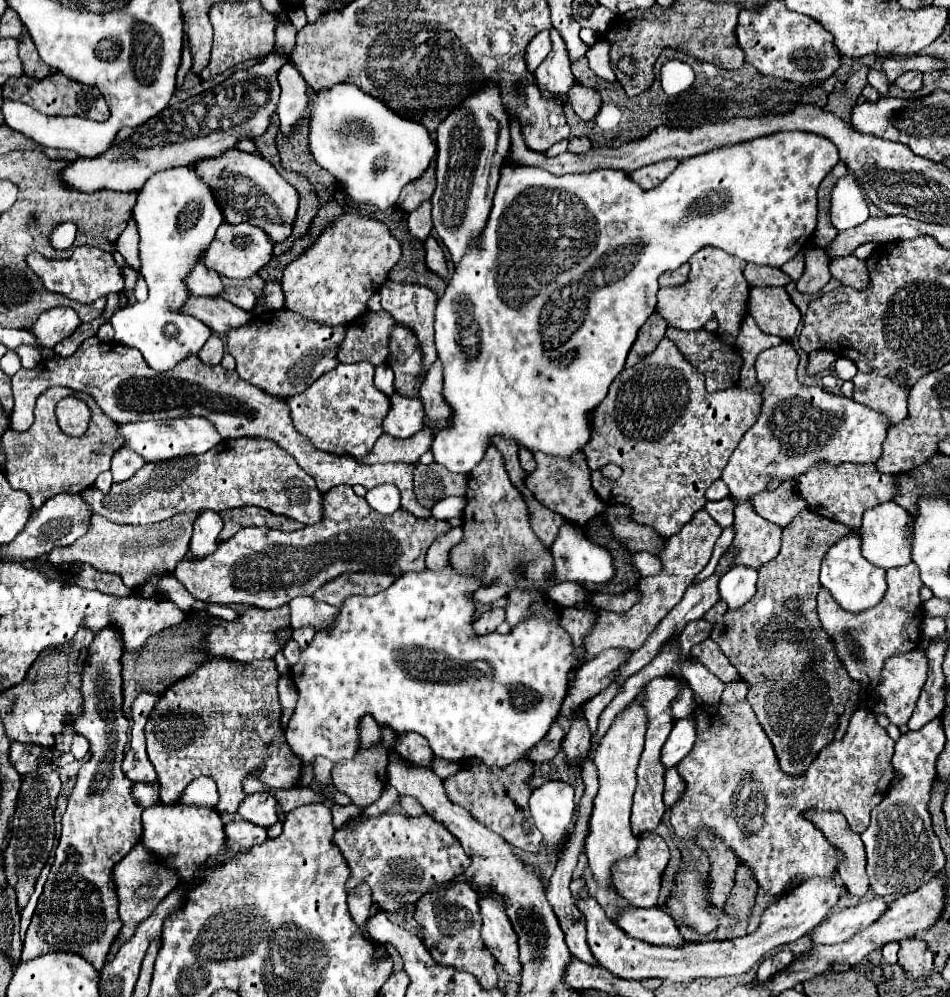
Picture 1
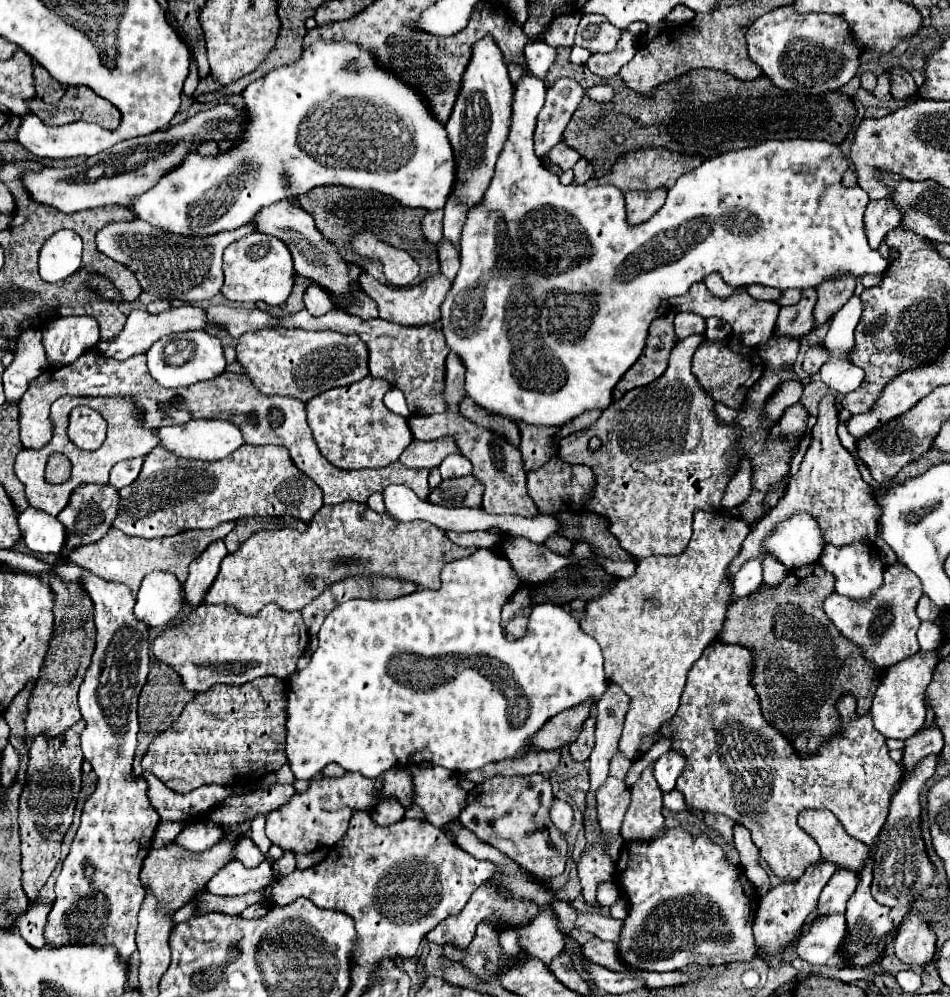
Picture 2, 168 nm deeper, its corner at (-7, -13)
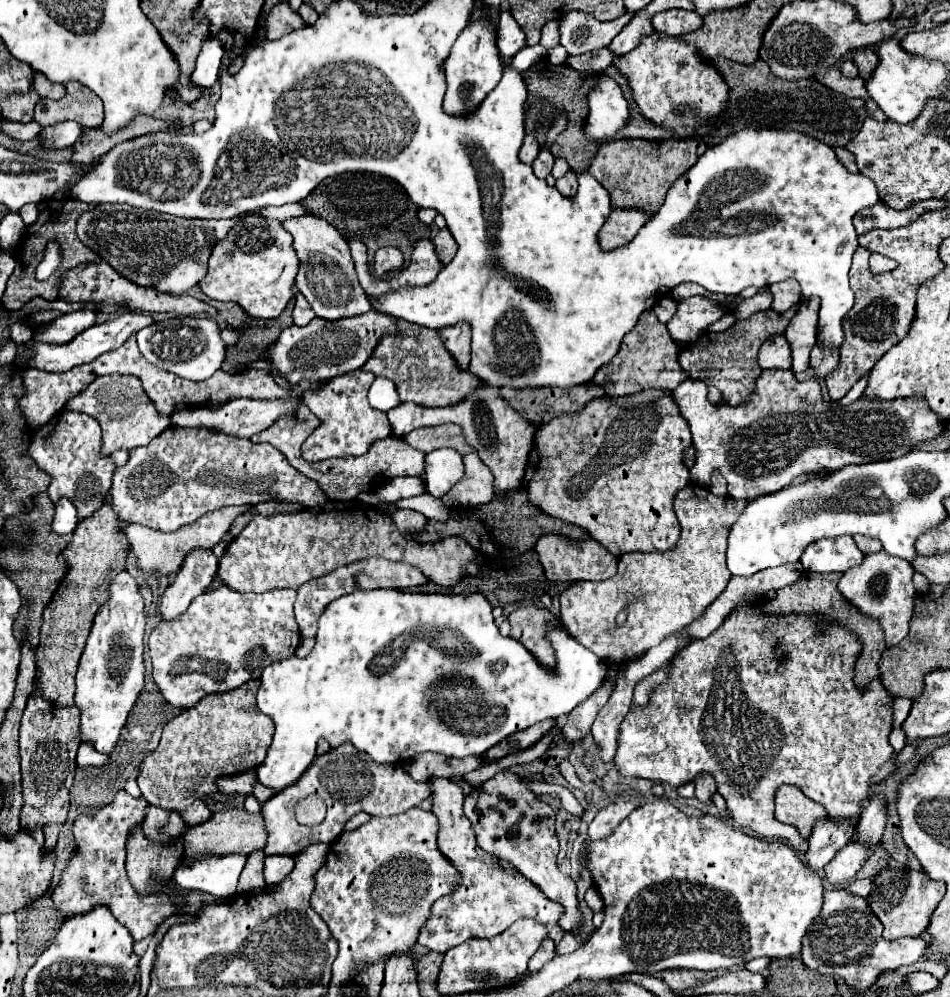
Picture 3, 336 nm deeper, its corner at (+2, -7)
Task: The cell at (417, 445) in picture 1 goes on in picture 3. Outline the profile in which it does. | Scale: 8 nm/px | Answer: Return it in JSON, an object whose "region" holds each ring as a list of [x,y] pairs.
{"region":[[[445,423],[437,427],[419,427],[413,429],[409,435],[405,435],[403,439],[423,453],[429,453],[431,449],[439,449],[439,447],[453,447],[461,455],[475,451],[471,445],[467,445],[463,429],[455,423]]]}

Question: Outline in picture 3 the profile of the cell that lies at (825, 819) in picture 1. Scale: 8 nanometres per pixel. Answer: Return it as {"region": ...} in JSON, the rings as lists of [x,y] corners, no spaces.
{"region":[[[781,785],[775,791],[775,819],[781,823],[789,823],[797,827],[801,837],[809,837],[811,825],[817,819],[827,819],[823,805],[811,801],[805,797],[797,787],[793,785]]]}

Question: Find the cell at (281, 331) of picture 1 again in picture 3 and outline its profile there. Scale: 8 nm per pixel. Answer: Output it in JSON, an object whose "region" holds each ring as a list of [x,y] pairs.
{"region":[[[369,311],[365,315],[339,319],[339,321],[325,321],[315,317],[305,327],[293,325],[283,329],[277,343],[267,351],[267,361],[273,363],[279,375],[289,379],[291,385],[297,385],[297,381],[301,379],[327,381],[337,375],[345,375],[349,371],[361,369],[365,361],[371,357],[377,343],[389,333],[397,333],[397,319],[383,313]]]}

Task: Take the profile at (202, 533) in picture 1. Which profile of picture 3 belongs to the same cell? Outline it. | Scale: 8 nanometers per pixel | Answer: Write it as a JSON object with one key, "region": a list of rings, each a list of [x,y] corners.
{"region":[[[195,549],[185,557],[175,581],[165,589],[159,605],[163,621],[171,621],[187,611],[191,601],[209,587],[217,573],[217,557],[209,549]]]}

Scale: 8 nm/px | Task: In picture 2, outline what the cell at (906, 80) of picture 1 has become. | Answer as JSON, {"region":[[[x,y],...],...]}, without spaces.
{"region":[[[892,69],[892,97],[896,101],[908,101],[910,97],[918,95],[918,85],[914,83],[912,75],[904,69]]]}

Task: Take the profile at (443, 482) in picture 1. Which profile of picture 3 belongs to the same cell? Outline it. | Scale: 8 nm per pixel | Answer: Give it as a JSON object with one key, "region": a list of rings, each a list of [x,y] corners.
{"region":[[[477,453],[465,455],[465,475],[463,479],[443,497],[447,507],[467,507],[481,505],[493,499],[493,473],[479,459]]]}

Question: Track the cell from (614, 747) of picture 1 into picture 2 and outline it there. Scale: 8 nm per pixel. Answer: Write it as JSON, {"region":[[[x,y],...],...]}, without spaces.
{"region":[[[698,511],[698,513],[694,515],[694,533],[692,533],[692,539],[690,539],[688,547],[686,547],[680,555],[652,555],[652,557],[646,557],[646,559],[638,561],[634,579],[620,579],[618,585],[616,585],[612,591],[608,591],[606,595],[602,595],[602,597],[598,597],[598,599],[594,599],[594,601],[588,601],[586,617],[580,621],[580,627],[582,627],[584,633],[588,633],[590,637],[594,637],[594,639],[598,641],[600,649],[602,649],[602,653],[604,653],[606,679],[608,679],[610,683],[620,685],[622,691],[624,691],[626,695],[630,695],[630,699],[632,699],[632,701],[630,701],[628,715],[626,715],[626,721],[624,721],[624,731],[622,731],[622,737],[620,737],[620,753],[622,753],[624,757],[628,757],[630,763],[636,763],[638,759],[644,757],[644,753],[642,753],[642,749],[640,749],[642,741],[644,741],[644,739],[652,739],[652,741],[660,739],[660,729],[662,729],[662,725],[664,725],[664,723],[670,723],[670,721],[674,719],[674,715],[676,715],[676,711],[678,711],[678,705],[680,705],[680,695],[682,695],[682,691],[684,691],[686,675],[688,675],[690,667],[694,665],[694,661],[700,659],[702,651],[710,645],[710,641],[716,639],[718,627],[722,625],[722,615],[726,615],[726,607],[730,605],[732,595],[734,595],[734,593],[732,593],[732,583],[728,583],[728,585],[724,583],[726,567],[728,567],[728,563],[734,559],[734,555],[738,555],[740,545],[742,545],[742,541],[746,539],[748,533],[750,533],[750,529],[748,529],[748,523],[746,523],[746,521],[726,519],[724,513],[720,513],[720,511],[710,511],[710,513],[708,513],[708,511]]]}

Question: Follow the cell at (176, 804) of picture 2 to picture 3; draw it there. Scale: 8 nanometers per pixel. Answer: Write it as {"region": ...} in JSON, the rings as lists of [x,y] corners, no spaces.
{"region":[[[245,771],[241,775],[225,777],[219,781],[219,793],[229,795],[229,793],[241,793],[241,795],[251,795],[253,787],[257,783],[257,771]]]}

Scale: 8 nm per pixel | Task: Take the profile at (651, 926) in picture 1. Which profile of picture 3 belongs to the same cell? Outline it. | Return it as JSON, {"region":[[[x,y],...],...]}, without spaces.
{"region":[[[449,779],[429,781],[433,789],[433,813],[439,819],[437,845],[441,855],[453,863],[461,875],[461,885],[455,893],[435,901],[425,925],[419,929],[417,943],[437,953],[445,953],[455,945],[471,937],[493,937],[503,933],[513,921],[521,917],[533,917],[543,925],[557,923],[561,917],[561,905],[549,901],[529,879],[517,869],[501,869],[499,857],[485,853],[475,839],[475,829],[463,813],[463,793]]]}

